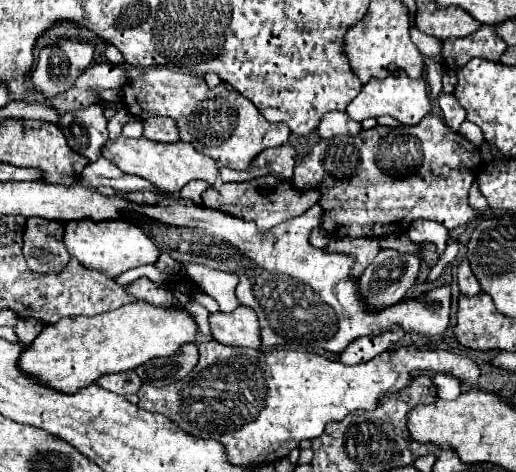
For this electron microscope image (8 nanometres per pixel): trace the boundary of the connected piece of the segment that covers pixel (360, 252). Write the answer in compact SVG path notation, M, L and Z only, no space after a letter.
M331 237L330 243L326 245L328 251L348 253L356 257L356 265L352 269L352 275L360 275L376 257L381 250L377 238L353 238L352 237Z

